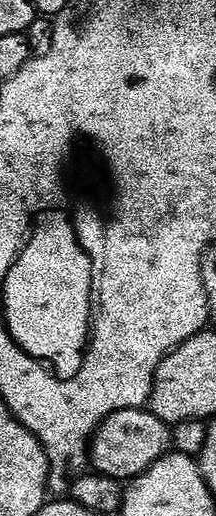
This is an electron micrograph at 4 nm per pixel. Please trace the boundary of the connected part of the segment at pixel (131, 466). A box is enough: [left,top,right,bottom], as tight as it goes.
[90,408,172,480]

